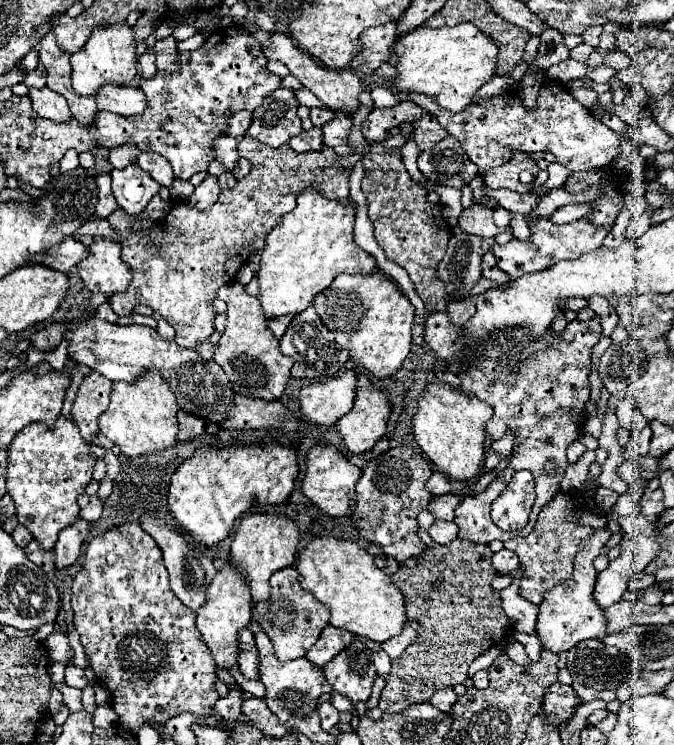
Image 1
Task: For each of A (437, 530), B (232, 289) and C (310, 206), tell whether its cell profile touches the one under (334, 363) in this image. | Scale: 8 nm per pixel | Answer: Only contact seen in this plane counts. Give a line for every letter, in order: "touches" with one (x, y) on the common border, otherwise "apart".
A: apart
B: touches (286, 355)
C: touches (303, 310)

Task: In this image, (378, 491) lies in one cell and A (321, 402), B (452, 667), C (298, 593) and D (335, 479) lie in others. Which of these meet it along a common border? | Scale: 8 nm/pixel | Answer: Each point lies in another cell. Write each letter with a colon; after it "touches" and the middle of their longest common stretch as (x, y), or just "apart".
A: apart
B: touches (413, 556)
C: apart
D: touches (355, 494)

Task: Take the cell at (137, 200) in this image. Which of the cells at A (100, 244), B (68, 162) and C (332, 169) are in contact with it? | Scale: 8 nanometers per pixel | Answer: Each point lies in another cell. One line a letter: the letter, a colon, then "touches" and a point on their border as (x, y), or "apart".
A: apart
B: apart
C: touches (138, 213)

